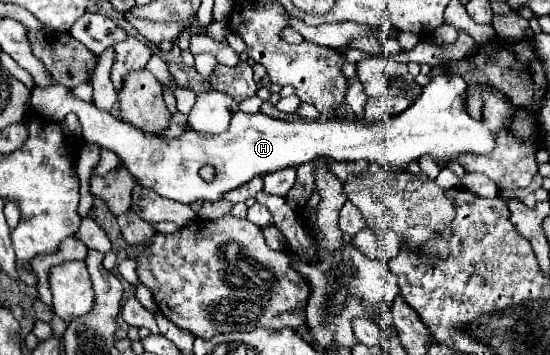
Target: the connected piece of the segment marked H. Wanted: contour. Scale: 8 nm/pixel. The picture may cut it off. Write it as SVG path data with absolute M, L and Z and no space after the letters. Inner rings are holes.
M440 59L438 67L442 69L430 83L424 87L420 97L402 111L400 115L380 121L366 123L356 119L354 123L320 119L320 121L280 121L264 113L246 115L236 111L232 115L230 127L224 135L200 135L196 131L184 131L176 139L158 139L148 135L128 123L120 123L112 113L98 109L94 103L80 101L72 95L70 89L52 83L48 87L32 89L32 109L42 117L62 121L68 113L76 113L82 125L82 137L88 143L98 145L100 149L110 149L120 157L120 163L134 175L134 179L158 195L178 201L178 203L196 203L196 201L218 201L224 193L248 183L256 175L266 175L268 171L280 171L290 165L302 165L316 161L320 157L332 161L376 161L380 165L402 167L412 161L418 161L424 153L434 155L442 163L460 153L488 153L494 147L494 131L508 127L512 121L512 109L502 95L488 91L484 95L486 107L482 119L472 119L464 107L464 79L452 73L450 59ZM212 165L216 169L214 181L204 181L200 169Z

